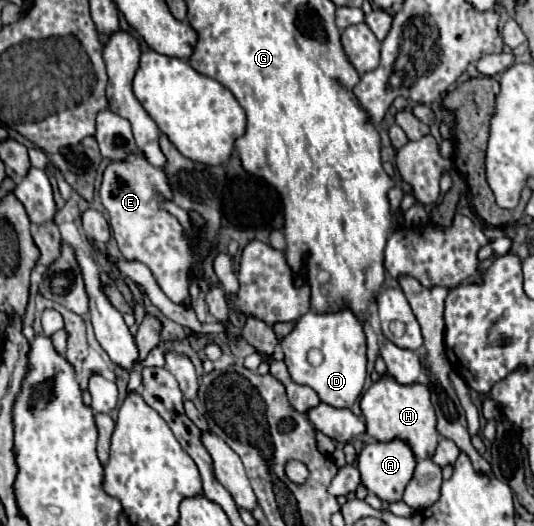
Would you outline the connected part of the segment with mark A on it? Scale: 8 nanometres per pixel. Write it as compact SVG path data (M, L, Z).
M402 440L368 442L358 456L358 470L360 470L362 486L366 486L368 492L378 496L386 504L402 500L402 492L414 474L414 466L416 466L416 458L412 450L408 448L408 444Z

